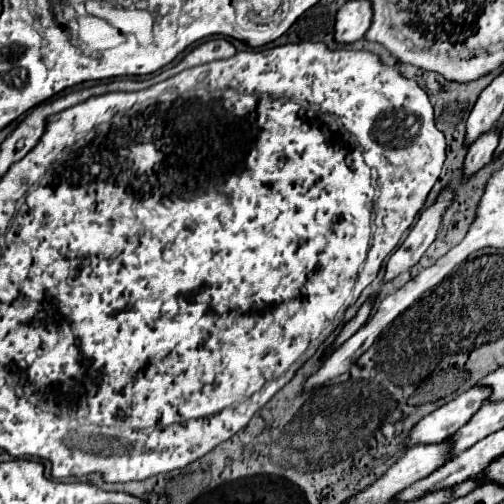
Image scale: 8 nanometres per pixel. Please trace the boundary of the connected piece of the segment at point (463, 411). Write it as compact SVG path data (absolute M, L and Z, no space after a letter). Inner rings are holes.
M472 387L424 417L410 433L410 447L418 443L440 443L464 427L490 397L490 387Z

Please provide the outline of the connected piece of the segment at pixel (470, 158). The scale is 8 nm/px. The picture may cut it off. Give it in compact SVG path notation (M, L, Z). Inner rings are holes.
M492 127L490 131L482 133L482 135L470 145L468 155L466 155L466 163L464 163L464 177L470 175L470 173L474 173L478 167L484 167L484 165L492 159L494 151L496 151L496 147L498 147L498 141L500 141L500 129Z

